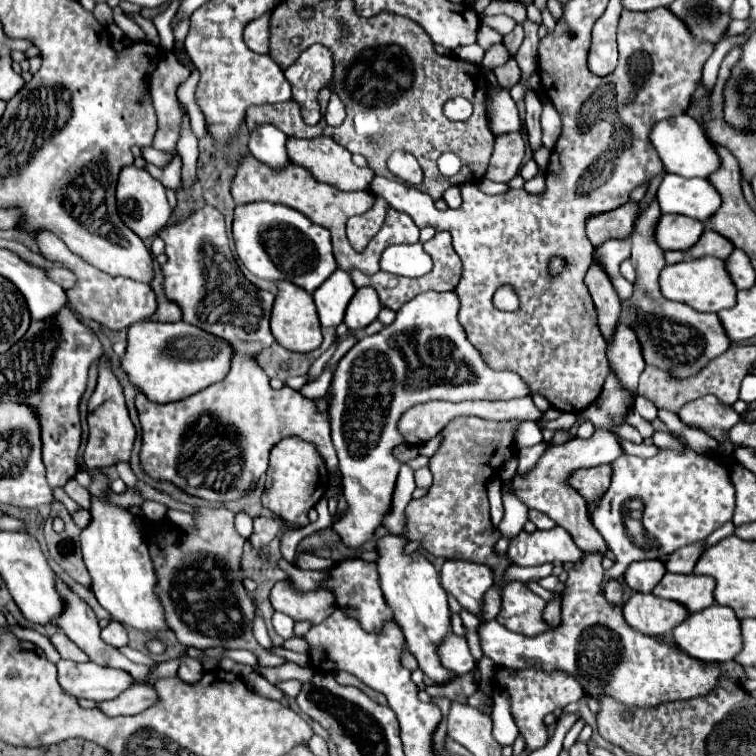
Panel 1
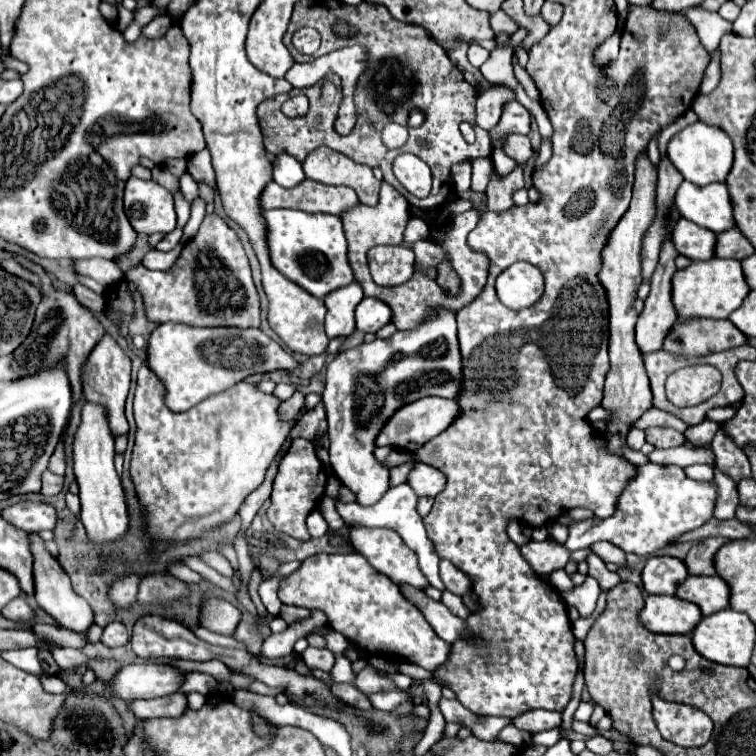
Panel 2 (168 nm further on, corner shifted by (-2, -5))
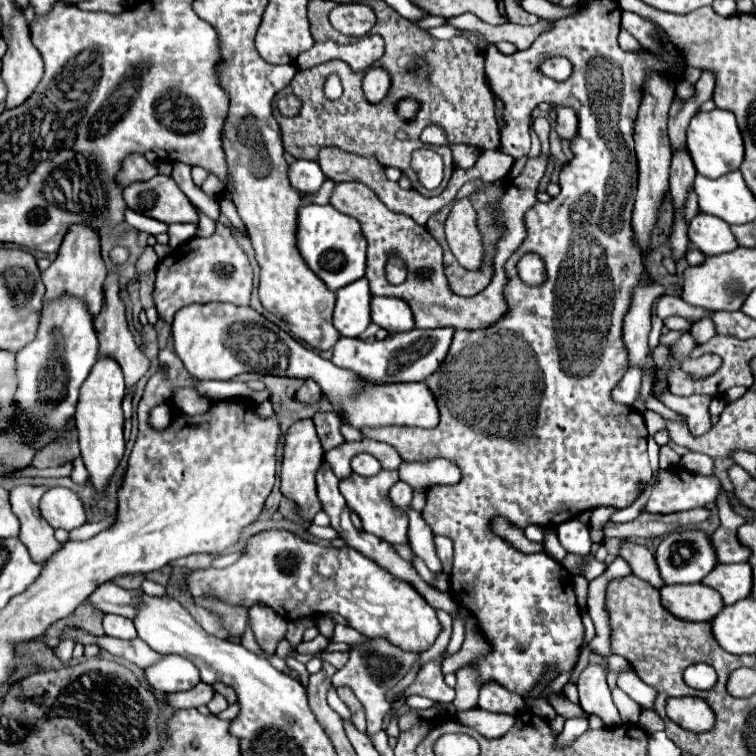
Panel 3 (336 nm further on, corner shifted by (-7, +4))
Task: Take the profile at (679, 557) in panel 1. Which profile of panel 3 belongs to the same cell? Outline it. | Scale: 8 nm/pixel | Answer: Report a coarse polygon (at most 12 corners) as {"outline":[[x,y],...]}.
{"outline":[[726,493],[716,501],[728,509],[712,535],[720,563],[748,561],[750,549],[738,541],[738,527],[746,523],[728,503]]}

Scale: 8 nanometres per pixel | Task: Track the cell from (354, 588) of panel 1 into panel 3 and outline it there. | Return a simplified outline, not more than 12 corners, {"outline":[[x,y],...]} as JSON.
{"outline":[[262,531],[192,597],[284,619],[340,613],[426,651],[436,611],[352,547]]}

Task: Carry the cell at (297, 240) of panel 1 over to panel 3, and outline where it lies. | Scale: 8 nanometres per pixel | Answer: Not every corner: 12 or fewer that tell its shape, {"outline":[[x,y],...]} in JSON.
{"outline":[[304,205],[298,249],[330,291],[366,273],[366,237],[332,205]]}

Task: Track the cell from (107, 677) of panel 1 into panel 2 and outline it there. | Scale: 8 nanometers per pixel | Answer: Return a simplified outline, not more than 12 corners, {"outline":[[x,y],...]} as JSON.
{"outline":[[129,664],[105,680],[123,700],[177,692],[179,670]]}

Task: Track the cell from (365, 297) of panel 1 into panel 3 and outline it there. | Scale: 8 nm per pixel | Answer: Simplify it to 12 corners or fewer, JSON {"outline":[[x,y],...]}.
{"outline":[[372,297],[372,321],[388,333],[416,327],[410,305]]}

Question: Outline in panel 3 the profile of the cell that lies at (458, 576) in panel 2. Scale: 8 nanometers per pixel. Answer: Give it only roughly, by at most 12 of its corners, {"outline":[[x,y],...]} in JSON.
{"outline":[[436,535],[436,555],[444,571],[452,569],[452,541]]}

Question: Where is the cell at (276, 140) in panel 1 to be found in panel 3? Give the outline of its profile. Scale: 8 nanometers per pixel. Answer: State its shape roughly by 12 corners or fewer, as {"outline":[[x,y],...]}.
{"outline":[[316,161],[290,165],[292,187],[304,195],[320,191],[326,175]]}

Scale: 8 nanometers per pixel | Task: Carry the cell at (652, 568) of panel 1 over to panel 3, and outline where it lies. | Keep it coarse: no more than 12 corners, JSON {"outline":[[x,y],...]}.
{"outline":[[666,535],[656,551],[666,583],[700,583],[718,565],[710,535]]}

